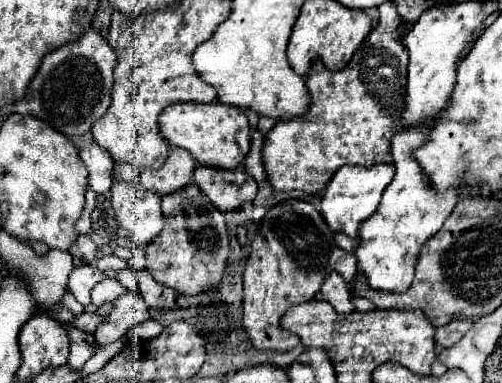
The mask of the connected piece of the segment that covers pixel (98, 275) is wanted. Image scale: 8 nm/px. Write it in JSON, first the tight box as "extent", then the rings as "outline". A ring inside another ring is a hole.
{"extent":[68,264,106,306],"outline":[[[84,264],[84,266],[78,266],[70,272],[70,278],[68,278],[68,288],[70,292],[74,294],[74,298],[86,306],[90,304],[90,292],[92,288],[102,282],[106,278],[106,274],[102,270],[98,270],[96,266],[90,266],[90,264]]]}

